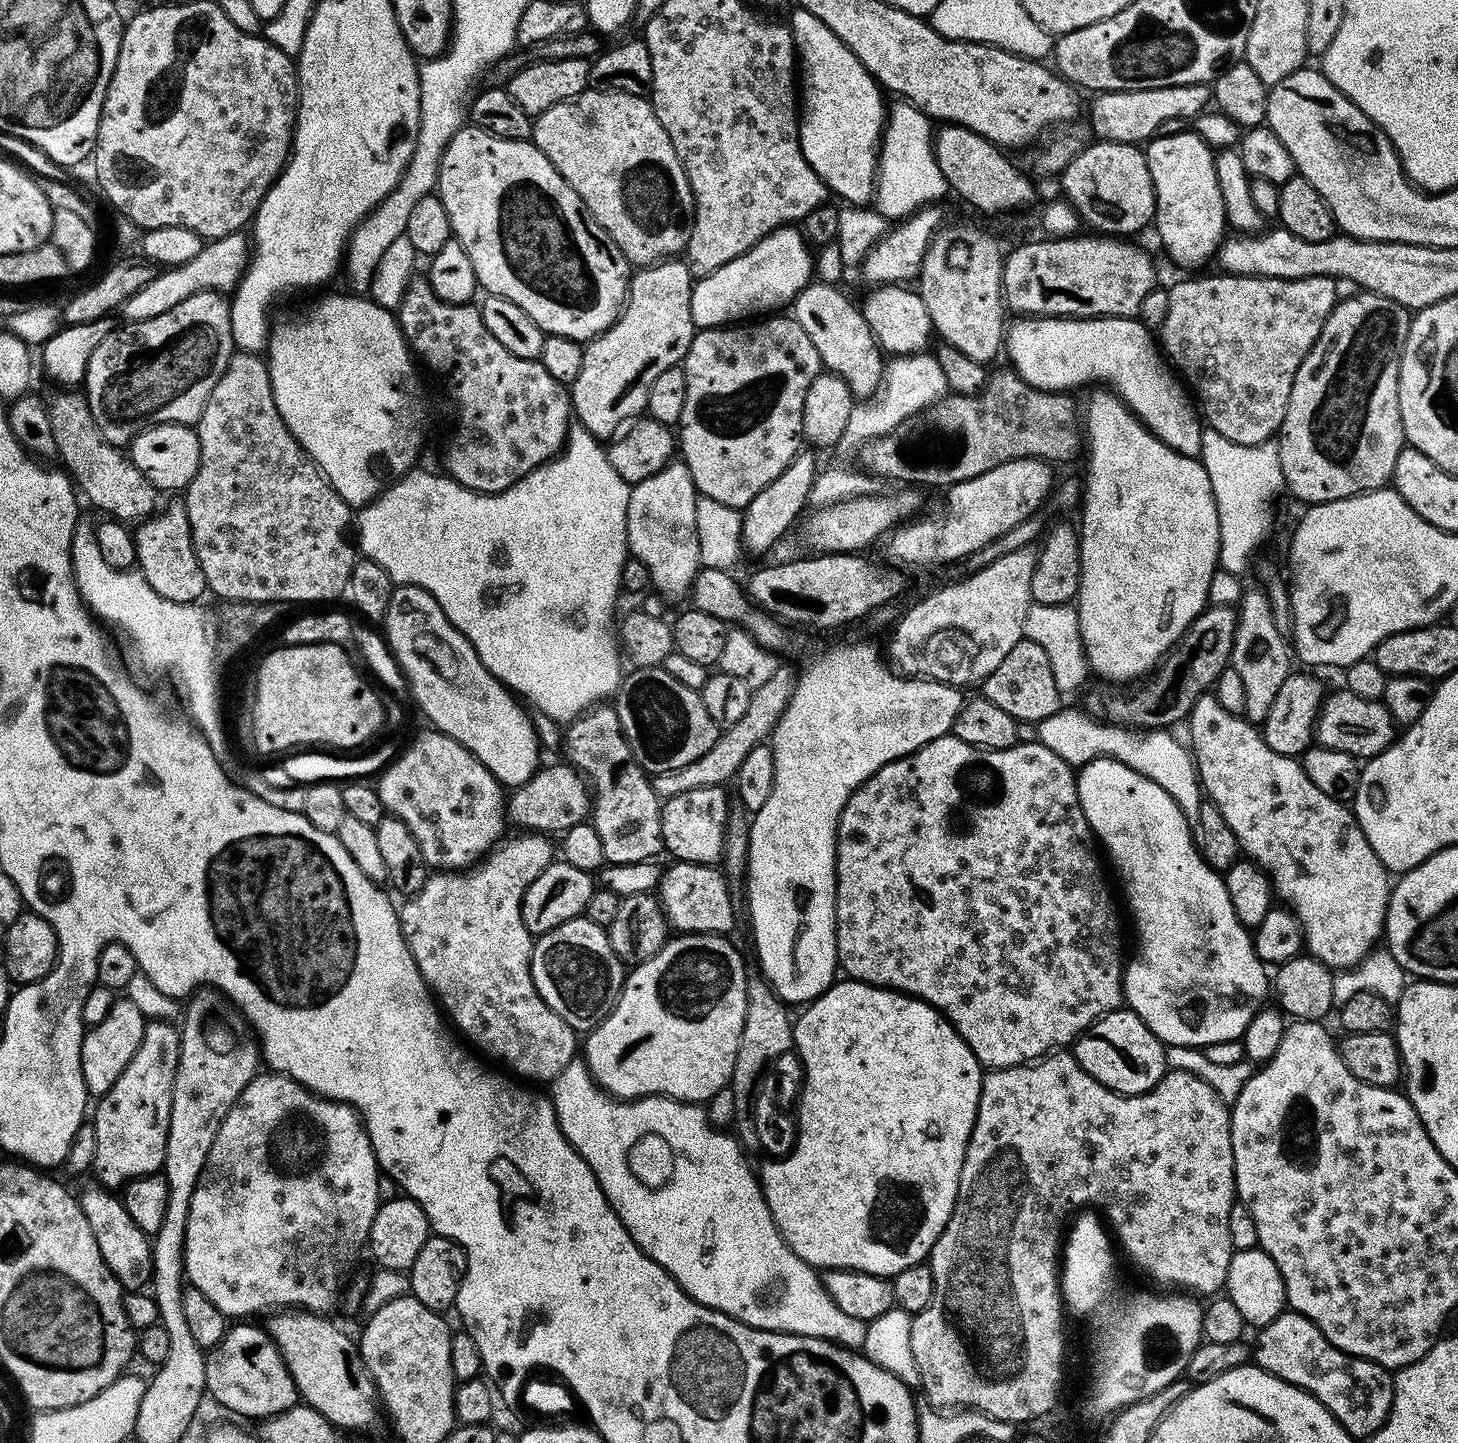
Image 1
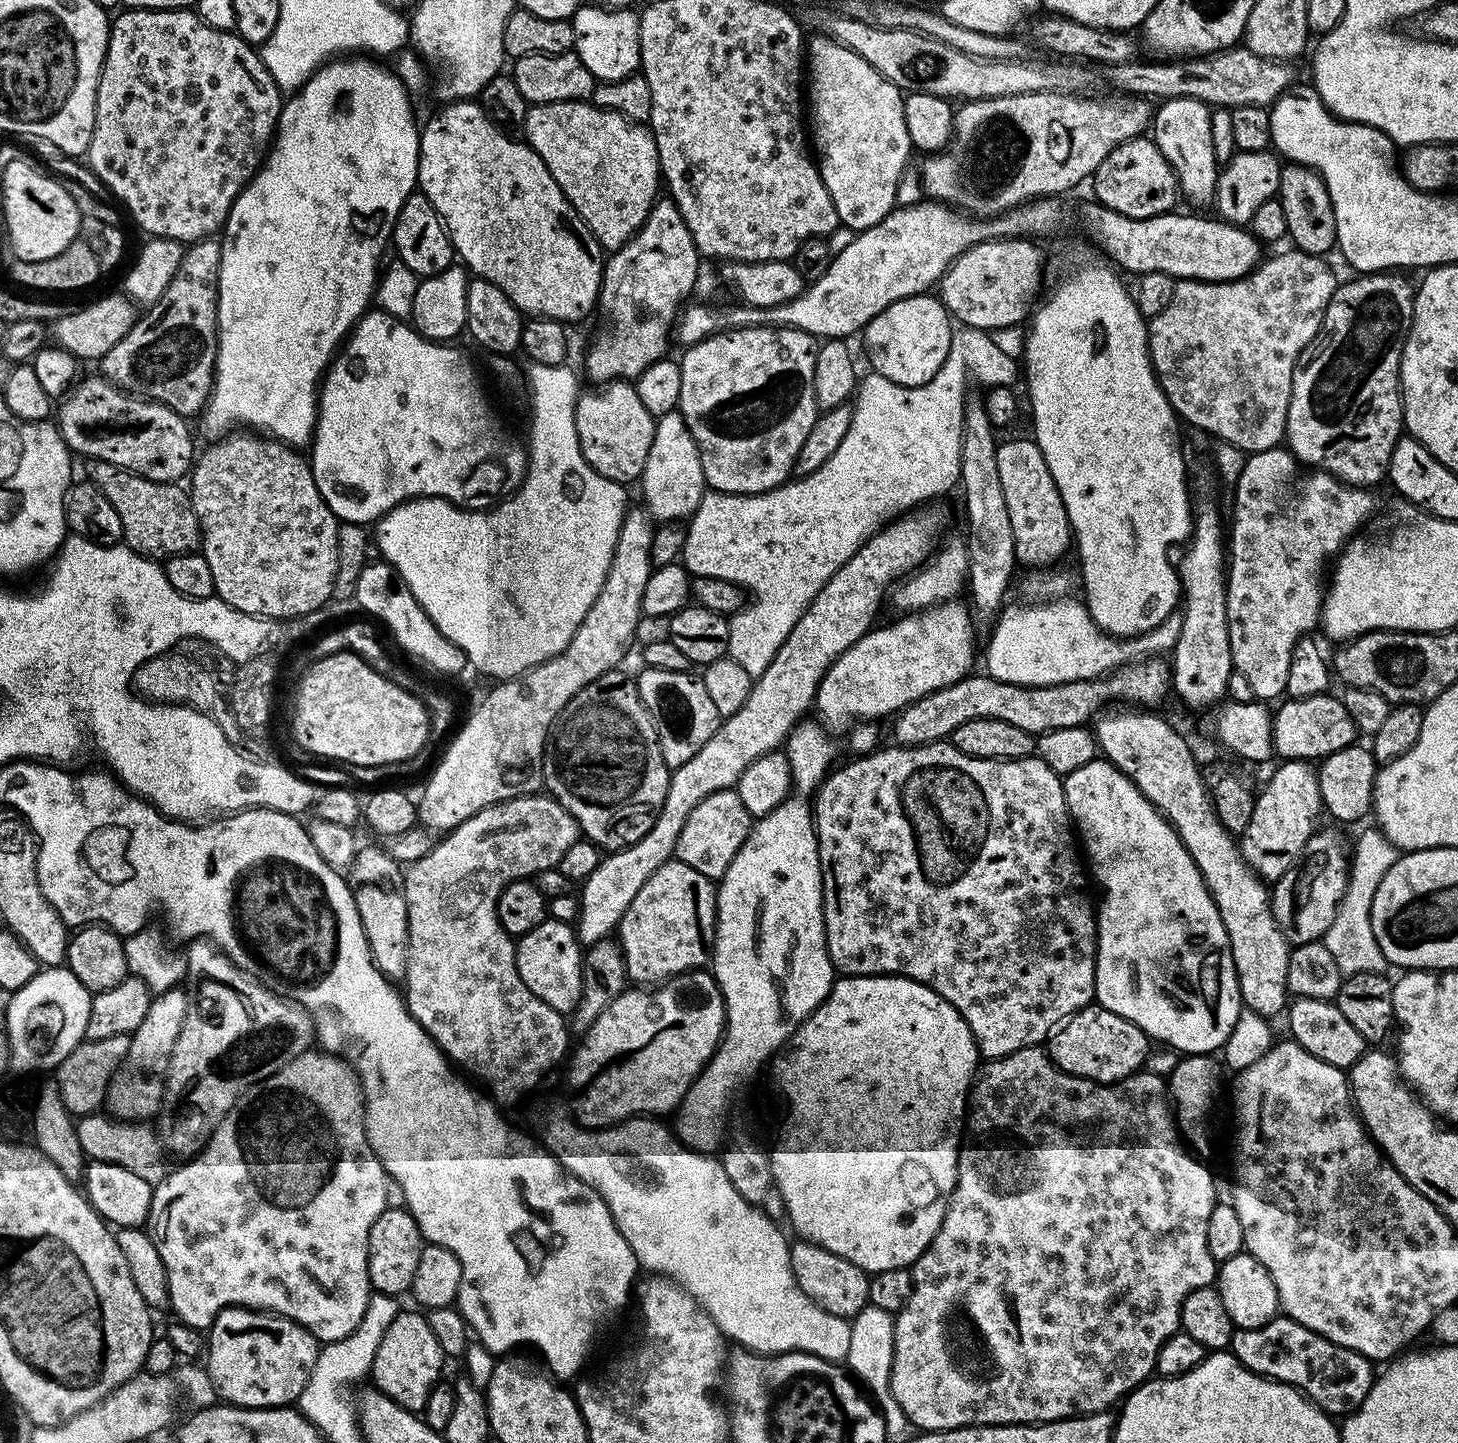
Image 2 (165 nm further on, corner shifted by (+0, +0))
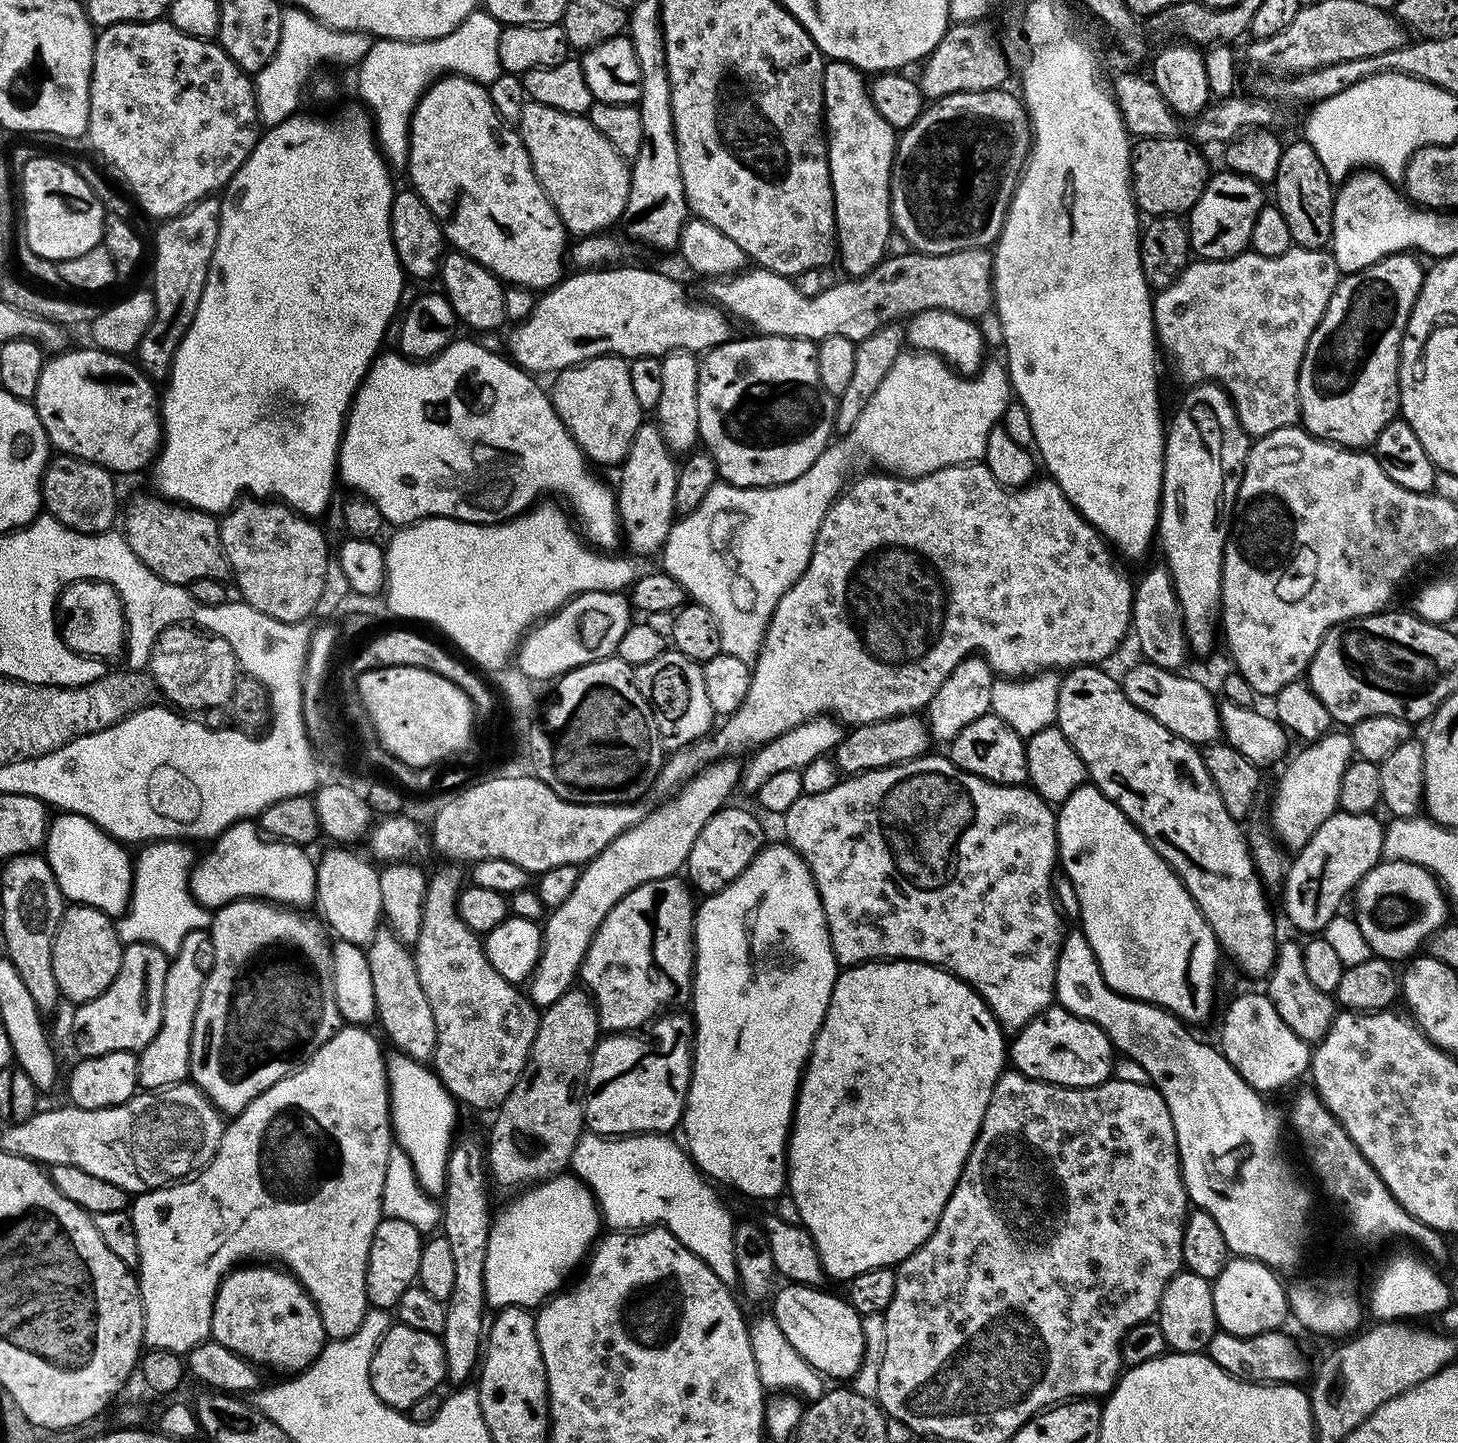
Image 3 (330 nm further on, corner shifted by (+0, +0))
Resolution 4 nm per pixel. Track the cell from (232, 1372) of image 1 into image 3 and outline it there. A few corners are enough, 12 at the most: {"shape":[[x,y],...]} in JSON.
{"shape":[[237,1266],[211,1339],[261,1369],[299,1374],[326,1343],[283,1267]]}

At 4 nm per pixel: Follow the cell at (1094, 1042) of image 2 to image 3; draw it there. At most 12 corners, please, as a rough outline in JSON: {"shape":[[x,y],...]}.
{"shape":[[1053,1006],[1011,1037],[1010,1064],[1067,1088],[1105,1084],[1114,1049]]}

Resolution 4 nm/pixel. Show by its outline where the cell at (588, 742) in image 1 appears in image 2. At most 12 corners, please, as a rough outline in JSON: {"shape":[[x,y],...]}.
{"shape":[[624,670],[578,690],[544,788],[605,853],[654,826],[670,770]]}

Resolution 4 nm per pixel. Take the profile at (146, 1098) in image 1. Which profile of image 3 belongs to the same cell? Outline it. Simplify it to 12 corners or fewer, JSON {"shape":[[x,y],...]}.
{"shape":[[211,931],[182,938],[166,970],[162,1026],[138,1053],[139,1087],[173,1088],[190,1070]]}

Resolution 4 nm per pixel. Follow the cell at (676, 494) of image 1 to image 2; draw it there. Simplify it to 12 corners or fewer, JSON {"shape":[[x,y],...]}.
{"shape":[[679,410],[657,419],[638,487],[656,522],[687,521],[706,494]]}

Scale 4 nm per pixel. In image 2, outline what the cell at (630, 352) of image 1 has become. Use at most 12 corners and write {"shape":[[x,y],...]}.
{"shape":[[657,199],[604,265],[612,333],[588,348],[599,382],[632,382],[668,339],[702,257]]}

